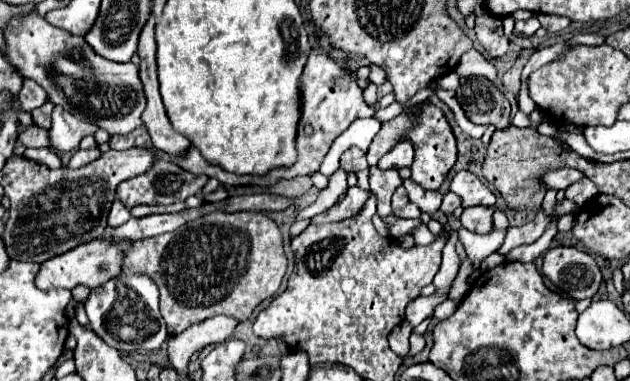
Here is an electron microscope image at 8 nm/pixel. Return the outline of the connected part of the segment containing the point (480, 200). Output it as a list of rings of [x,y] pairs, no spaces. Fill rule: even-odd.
[[[458,172],[450,184],[450,190],[456,192],[460,198],[462,198],[462,206],[468,208],[468,206],[494,206],[496,202],[496,196],[494,192],[472,172]]]

